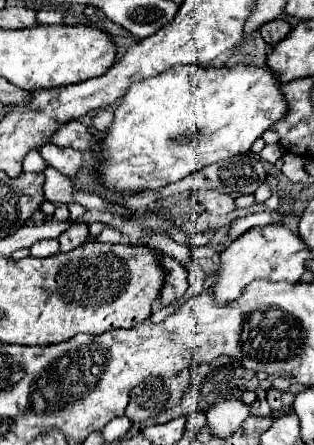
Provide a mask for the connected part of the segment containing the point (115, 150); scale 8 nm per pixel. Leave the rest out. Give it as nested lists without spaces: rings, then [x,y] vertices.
[[[174,66],[154,78],[132,84],[120,106],[114,112],[114,122],[102,140],[102,154],[108,160],[98,160],[100,178],[108,190],[156,190],[160,186],[178,182],[188,174],[202,170],[218,160],[228,160],[238,154],[246,154],[250,146],[286,116],[286,96],[278,74],[268,66]]]

